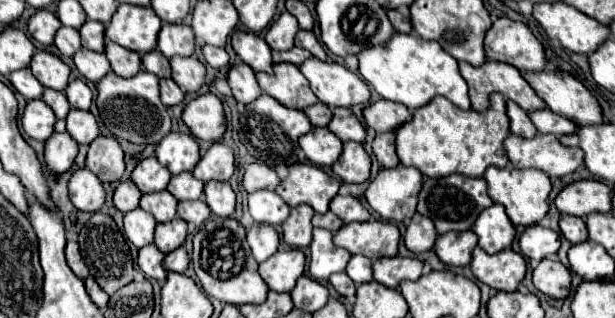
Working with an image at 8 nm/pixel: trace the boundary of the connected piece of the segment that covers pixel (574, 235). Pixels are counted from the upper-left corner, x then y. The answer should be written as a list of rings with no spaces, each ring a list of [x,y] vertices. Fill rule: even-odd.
[[[562,216],[560,220],[560,230],[564,234],[566,240],[570,240],[572,244],[580,244],[588,240],[588,230],[582,218],[578,216]]]

